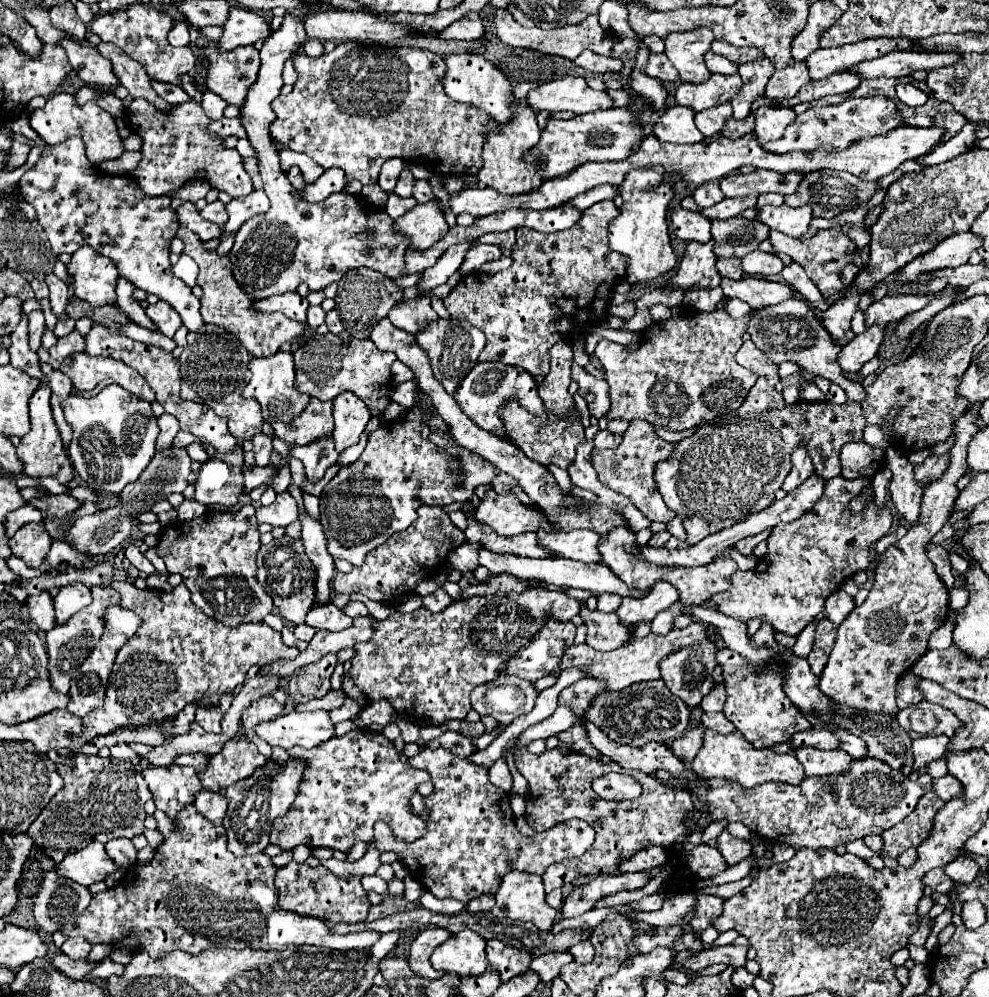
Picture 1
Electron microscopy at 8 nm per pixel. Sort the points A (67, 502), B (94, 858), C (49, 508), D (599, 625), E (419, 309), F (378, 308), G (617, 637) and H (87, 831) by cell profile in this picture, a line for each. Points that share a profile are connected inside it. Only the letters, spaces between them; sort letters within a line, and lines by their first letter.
A C
B
D G
E
F
H

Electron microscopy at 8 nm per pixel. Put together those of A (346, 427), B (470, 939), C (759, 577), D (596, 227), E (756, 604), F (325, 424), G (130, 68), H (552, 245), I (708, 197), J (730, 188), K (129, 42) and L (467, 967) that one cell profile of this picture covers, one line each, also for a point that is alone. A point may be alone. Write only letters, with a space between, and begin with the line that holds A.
A
B L
C E
D H
F
G
I
J
K

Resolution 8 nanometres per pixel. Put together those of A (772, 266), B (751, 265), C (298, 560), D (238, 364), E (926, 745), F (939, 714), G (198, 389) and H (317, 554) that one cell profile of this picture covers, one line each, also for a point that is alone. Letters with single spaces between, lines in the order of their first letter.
A B
C
D G
E
F
H

